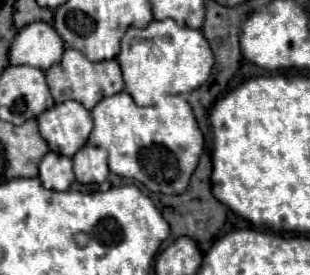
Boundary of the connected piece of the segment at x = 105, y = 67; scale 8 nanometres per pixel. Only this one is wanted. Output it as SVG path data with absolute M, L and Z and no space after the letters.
M67 48L63 54L63 60L57 66L51 66L45 72L45 76L47 76L51 96L57 104L75 100L75 102L81 102L87 110L91 110L101 98L115 96L123 90L123 78L121 78L121 68L117 60L91 62L79 50L73 50L73 48Z

